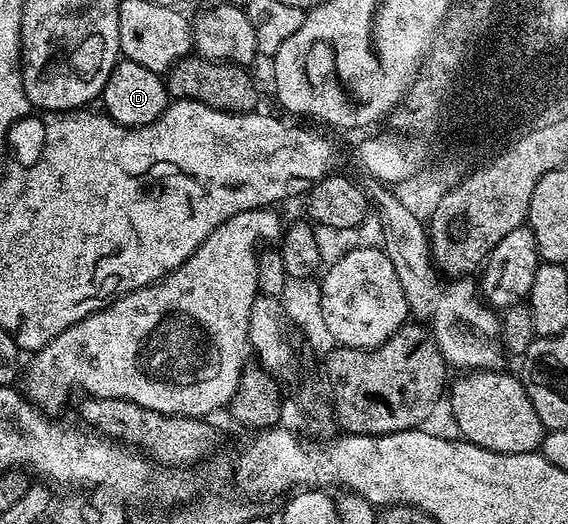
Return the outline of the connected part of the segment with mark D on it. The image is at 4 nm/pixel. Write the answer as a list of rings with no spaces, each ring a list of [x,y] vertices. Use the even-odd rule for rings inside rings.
[[[191,54],[185,60],[179,60],[165,73],[163,79],[159,73],[148,70],[148,66],[140,66],[140,62],[122,58],[112,70],[112,74],[108,74],[108,82],[102,91],[100,104],[106,115],[125,128],[139,128],[156,122],[156,118],[164,114],[168,103],[166,88],[171,92],[171,97],[195,100],[221,112],[252,112],[259,107],[258,88],[246,72],[249,71],[245,67],[236,64],[205,60],[203,56]]]

